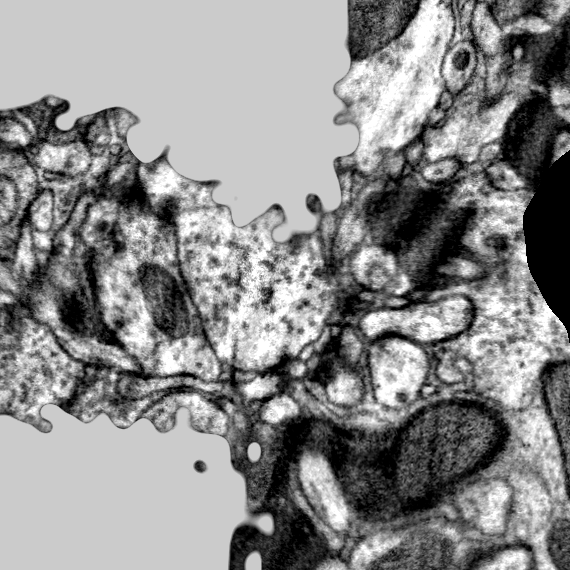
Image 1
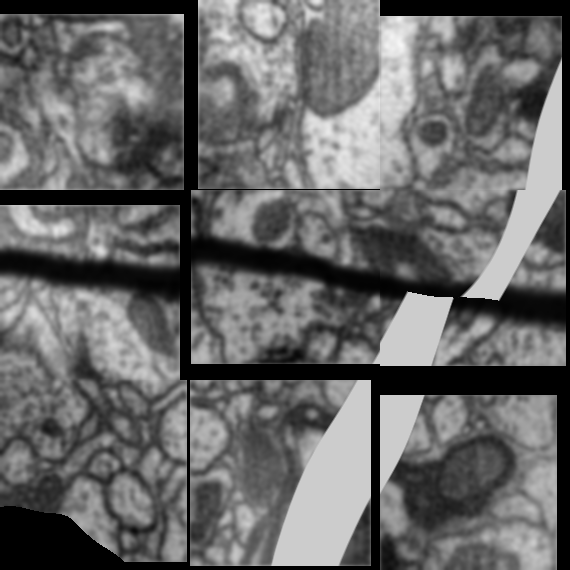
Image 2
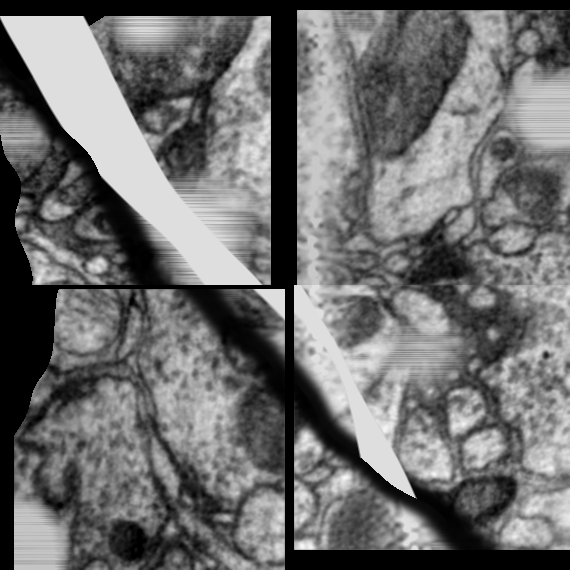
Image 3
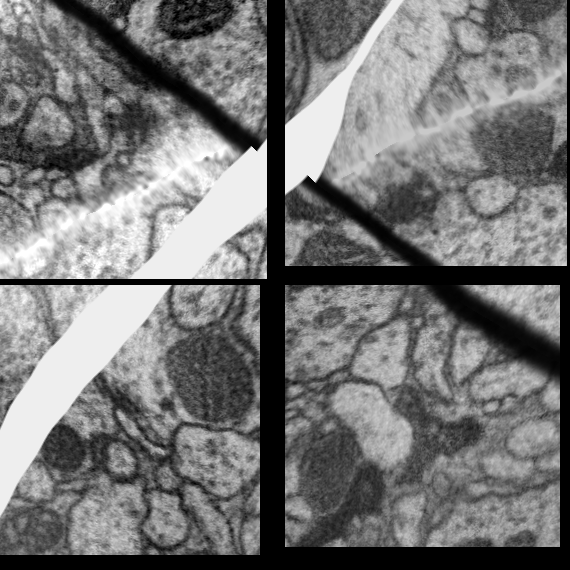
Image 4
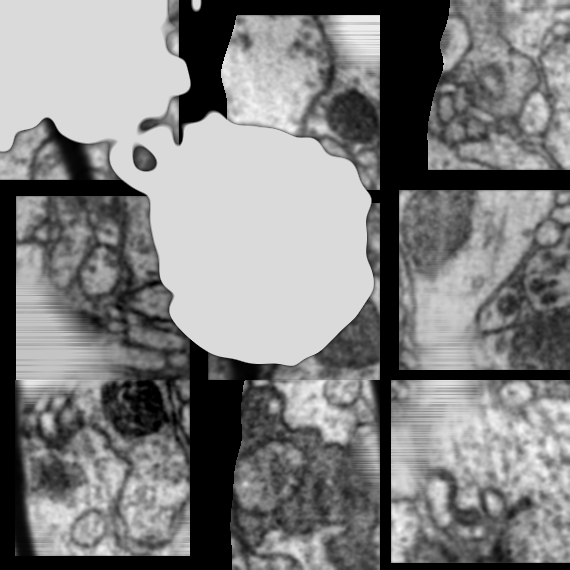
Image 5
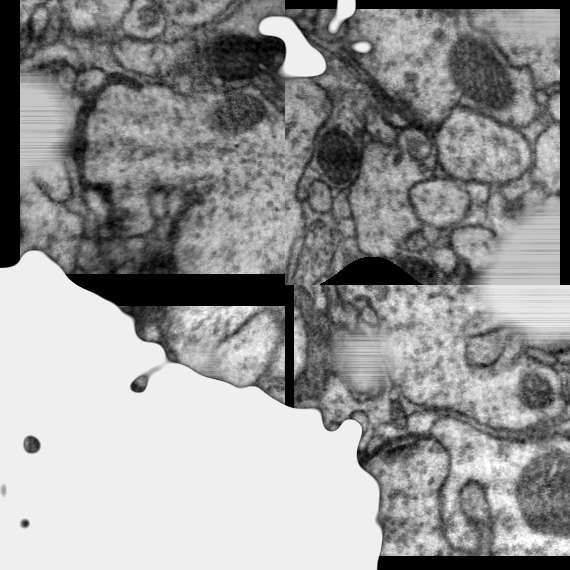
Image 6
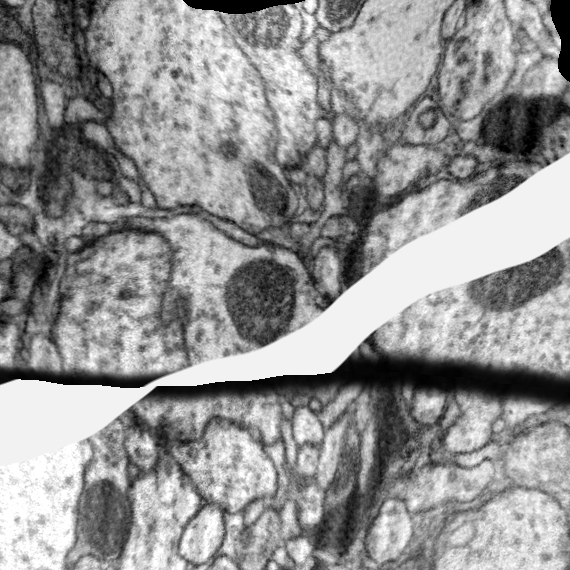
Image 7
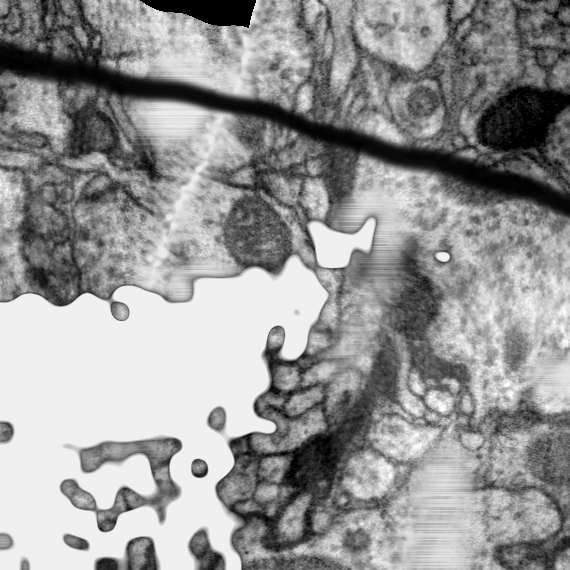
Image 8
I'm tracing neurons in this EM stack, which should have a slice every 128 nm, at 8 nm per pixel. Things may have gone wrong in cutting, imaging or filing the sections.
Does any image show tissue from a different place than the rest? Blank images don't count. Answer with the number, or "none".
none

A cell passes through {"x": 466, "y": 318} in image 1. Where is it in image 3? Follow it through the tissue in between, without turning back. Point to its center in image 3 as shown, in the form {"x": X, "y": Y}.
{"x": 466, "y": 409}

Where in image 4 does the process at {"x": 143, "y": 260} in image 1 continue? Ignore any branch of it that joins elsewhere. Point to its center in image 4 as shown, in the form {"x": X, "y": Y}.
{"x": 157, "y": 376}

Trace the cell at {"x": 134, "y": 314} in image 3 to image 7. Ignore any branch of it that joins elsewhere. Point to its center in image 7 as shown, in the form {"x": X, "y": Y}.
{"x": 46, "y": 363}

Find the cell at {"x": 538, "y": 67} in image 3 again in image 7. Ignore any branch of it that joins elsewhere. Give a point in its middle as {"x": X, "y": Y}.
{"x": 449, "y": 27}

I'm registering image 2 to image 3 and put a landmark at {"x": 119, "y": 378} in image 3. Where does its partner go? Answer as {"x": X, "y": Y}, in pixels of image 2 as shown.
{"x": 27, "y": 318}

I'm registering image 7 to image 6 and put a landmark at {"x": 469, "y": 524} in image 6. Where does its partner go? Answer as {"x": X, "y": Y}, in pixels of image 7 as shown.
{"x": 180, "y": 321}

